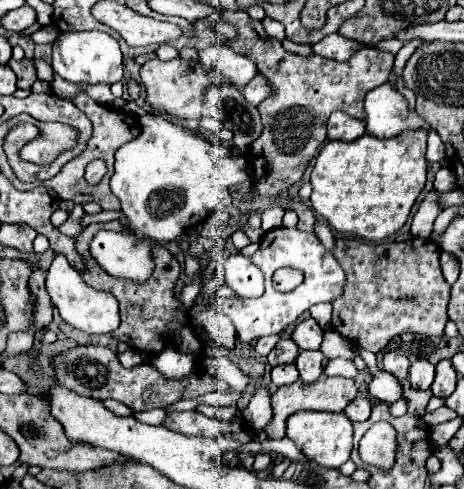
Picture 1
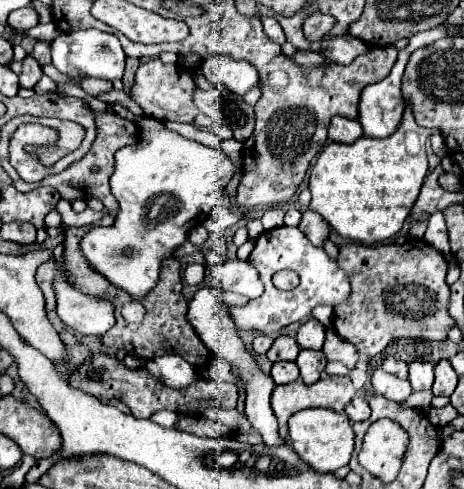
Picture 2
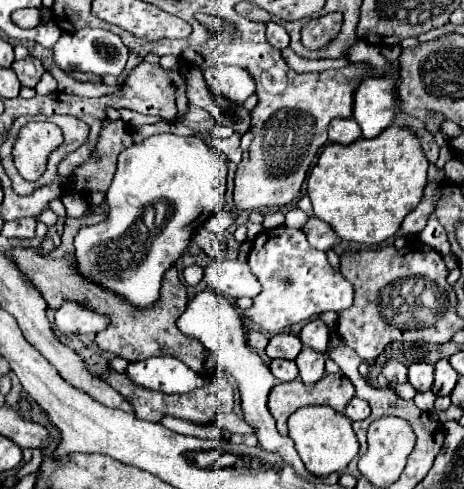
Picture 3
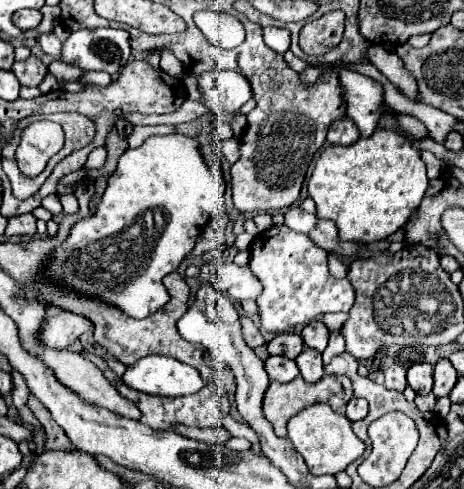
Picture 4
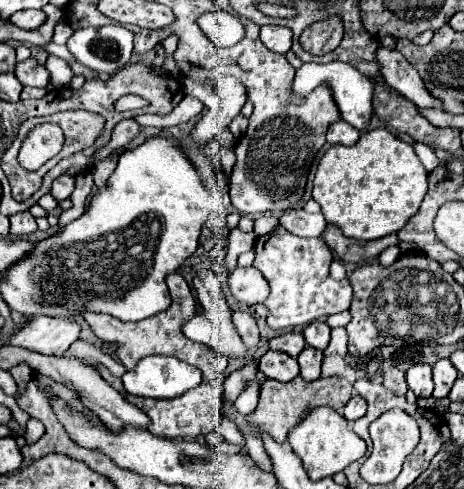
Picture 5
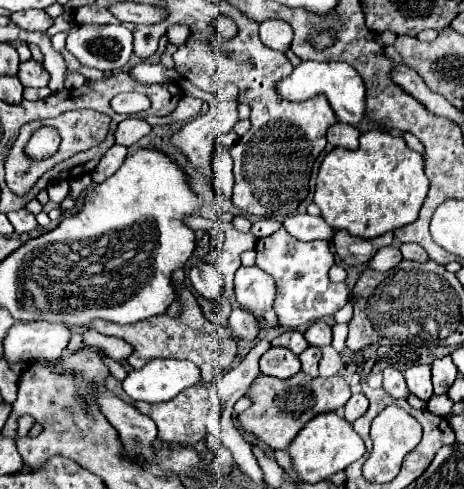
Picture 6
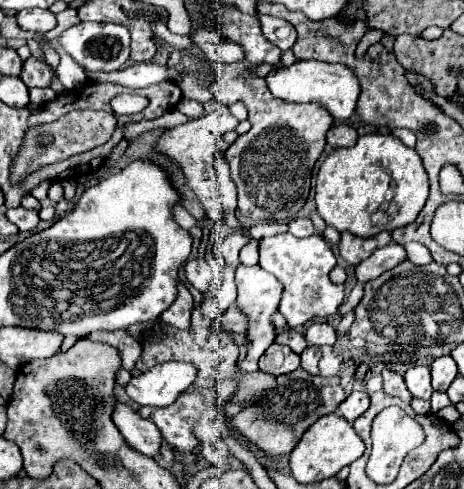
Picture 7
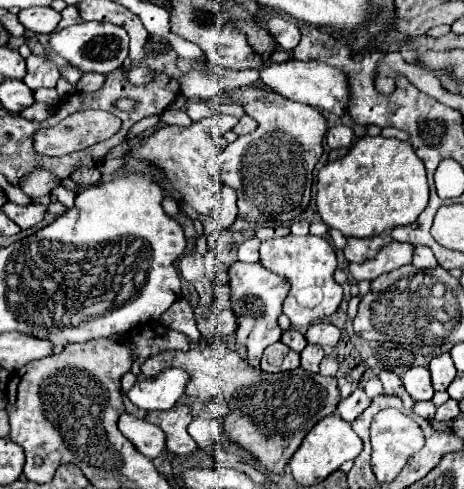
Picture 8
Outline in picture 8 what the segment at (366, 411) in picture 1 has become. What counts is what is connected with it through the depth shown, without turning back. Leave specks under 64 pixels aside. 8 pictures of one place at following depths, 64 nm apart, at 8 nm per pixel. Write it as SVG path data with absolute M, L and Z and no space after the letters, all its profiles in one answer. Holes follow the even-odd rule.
M354 390L348 398L340 400L338 404L338 416L346 422L354 422L364 410L370 406L370 398L366 396L364 390Z

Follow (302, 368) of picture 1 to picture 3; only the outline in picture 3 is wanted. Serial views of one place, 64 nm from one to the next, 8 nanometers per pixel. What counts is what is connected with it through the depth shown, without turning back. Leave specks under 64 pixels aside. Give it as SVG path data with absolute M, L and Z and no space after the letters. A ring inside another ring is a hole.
M304 346L294 362L300 368L300 378L304 380L304 384L316 384L324 376L324 354L322 352L316 352Z

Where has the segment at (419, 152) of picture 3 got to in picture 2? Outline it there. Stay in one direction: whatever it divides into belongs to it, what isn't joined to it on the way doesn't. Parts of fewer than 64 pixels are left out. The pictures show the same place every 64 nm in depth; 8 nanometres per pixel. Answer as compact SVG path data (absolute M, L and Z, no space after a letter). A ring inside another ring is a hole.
M409 106L398 130L386 138L366 138L358 120L334 116L328 126L328 138L332 142L324 146L310 172L310 210L320 214L344 240L372 246L392 238L410 214L420 194L418 186L424 184L428 174L425 143L431 134L431 129L416 124Z

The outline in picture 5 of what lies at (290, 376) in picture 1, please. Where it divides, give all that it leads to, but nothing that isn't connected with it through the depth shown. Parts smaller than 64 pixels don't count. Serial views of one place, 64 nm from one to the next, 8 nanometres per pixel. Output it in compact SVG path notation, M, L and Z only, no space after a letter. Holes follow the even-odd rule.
M268 350L262 358L260 358L260 372L266 376L266 378L274 378L278 382L290 382L292 378L298 376L298 360L284 354L284 352L274 352L274 350Z

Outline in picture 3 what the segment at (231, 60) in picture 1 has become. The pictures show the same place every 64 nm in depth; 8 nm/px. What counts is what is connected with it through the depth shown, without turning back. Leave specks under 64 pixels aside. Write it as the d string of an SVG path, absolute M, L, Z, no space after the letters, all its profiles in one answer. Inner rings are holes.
M218 66L206 68L204 80L212 96L224 96L234 104L242 104L248 96L254 94L254 80L244 72L244 68L236 66Z

